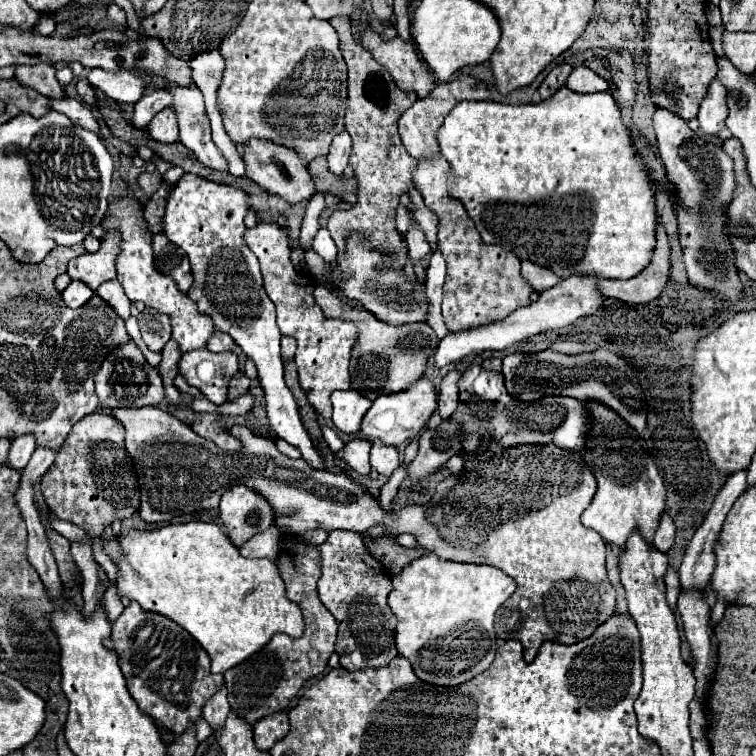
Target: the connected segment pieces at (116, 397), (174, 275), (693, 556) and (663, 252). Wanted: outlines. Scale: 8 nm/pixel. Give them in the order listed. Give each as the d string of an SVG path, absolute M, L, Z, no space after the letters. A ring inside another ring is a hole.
M130 340L118 346L100 366L96 374L96 394L98 394L98 408L110 412L114 408L142 408L142 406L158 406L164 400L162 378L158 372L148 366L140 348Z
M154 234L152 248L154 248L154 256L156 256L154 262L158 266L158 272L170 276L178 284L178 290L188 292L188 288L192 286L192 272L186 252L176 244L172 244L164 234Z
M738 470L736 474L732 474L728 480L726 480L726 484L722 486L722 490L718 492L718 496L716 496L716 500L714 500L714 504L712 504L712 508L710 508L710 512L706 514L706 520L702 522L702 526L698 528L698 532L692 536L692 540L690 540L690 544L688 544L688 548L686 548L686 556L684 556L684 562L682 562L682 566L680 566L680 570L678 570L678 574L680 574L680 586L688 592L688 590L694 590L694 592L704 592L706 590L706 586L708 586L708 582L710 582L710 574L712 574L712 570L714 570L714 540L716 540L716 536L718 536L718 532L720 532L720 528L722 528L722 524L724 524L724 518L726 518L726 514L728 514L728 510L732 508L732 504L736 502L736 498L744 492L744 488L746 488L746 472L748 470Z
M658 220L656 248L646 270L630 280L600 280L598 292L604 298L618 298L630 304L646 304L660 296L670 276L670 246L664 226Z

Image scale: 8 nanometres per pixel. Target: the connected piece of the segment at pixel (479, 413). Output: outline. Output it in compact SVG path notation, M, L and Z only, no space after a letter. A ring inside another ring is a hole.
M478 364L470 366L462 374L458 388L460 388L460 404L450 418L456 424L460 424L464 432L460 440L464 452L476 452L484 440L498 442L502 448L520 444L556 444L558 448L574 452L584 448L586 418L582 414L584 406L576 398L544 396L534 404L522 404L520 400L514 400L514 396L506 392L502 374L484 370ZM492 416L498 416L498 420L490 422Z

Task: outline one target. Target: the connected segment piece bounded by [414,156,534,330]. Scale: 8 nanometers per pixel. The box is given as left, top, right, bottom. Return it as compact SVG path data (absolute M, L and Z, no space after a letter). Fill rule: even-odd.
M438 156L436 160L418 160L414 184L420 190L428 208L438 214L438 250L446 258L448 274L444 282L442 318L448 330L464 330L480 324L490 324L506 318L518 306L532 302L534 288L520 274L520 260L504 248L494 248L482 242L464 204L448 194L450 164Z

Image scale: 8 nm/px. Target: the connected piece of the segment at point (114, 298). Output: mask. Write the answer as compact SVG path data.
M108 280L104 282L98 290L96 290L98 296L102 296L102 300L106 300L124 320L128 320L130 316L130 300L128 296L124 294L124 288L120 286L118 280Z

